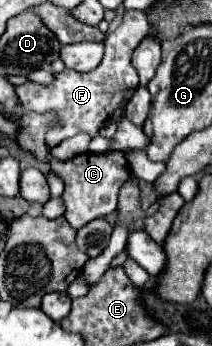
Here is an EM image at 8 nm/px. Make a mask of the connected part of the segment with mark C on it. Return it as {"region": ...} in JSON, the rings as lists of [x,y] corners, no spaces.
{"region":[[[87,152],[87,154],[75,156],[65,162],[53,160],[51,168],[65,182],[65,192],[63,192],[63,200],[67,206],[65,218],[73,228],[81,228],[95,218],[113,214],[117,210],[119,190],[131,176],[131,170],[129,170],[129,164],[127,164],[123,152],[105,152],[105,154]]]}

